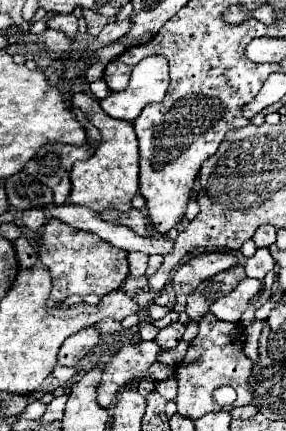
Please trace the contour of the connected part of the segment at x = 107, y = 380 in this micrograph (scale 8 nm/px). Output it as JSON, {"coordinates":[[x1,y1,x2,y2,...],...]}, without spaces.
{"coordinates":[[141,341,139,345,125,345,109,367,103,369,99,379,97,399,103,409,109,409,121,389,125,389,131,381,141,377,155,377,155,381,169,379,171,367,157,361,159,347,155,341]]}

